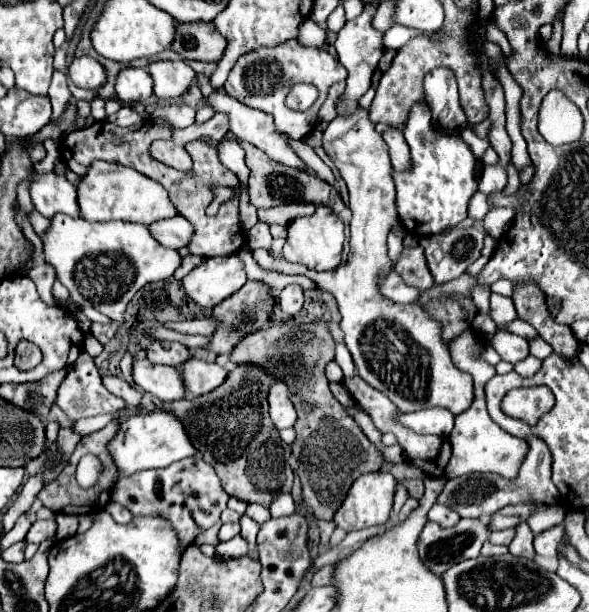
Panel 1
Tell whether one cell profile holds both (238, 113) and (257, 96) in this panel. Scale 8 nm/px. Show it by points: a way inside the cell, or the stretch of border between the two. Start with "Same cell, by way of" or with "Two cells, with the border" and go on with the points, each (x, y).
Two cells, with the border (226, 93), (249, 108), (254, 108), (273, 116), (277, 132), (286, 134), (288, 139)

